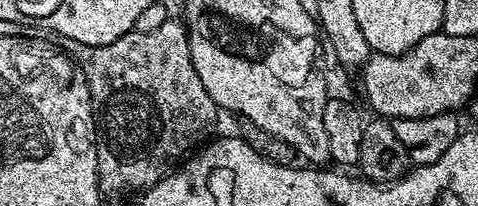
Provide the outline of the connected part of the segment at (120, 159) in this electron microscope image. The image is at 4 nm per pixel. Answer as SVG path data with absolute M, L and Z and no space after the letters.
M170 18L159 26L159 30L128 32L107 46L76 45L75 59L85 75L89 98L93 101L95 128L99 133L96 137L97 174L102 185L138 190L152 188L190 151L188 148L193 143L197 146L206 143L219 109L211 94L207 94L203 82L199 82L199 74L195 74L189 49L189 29L180 19Z

